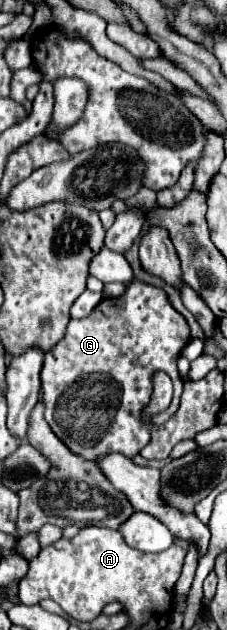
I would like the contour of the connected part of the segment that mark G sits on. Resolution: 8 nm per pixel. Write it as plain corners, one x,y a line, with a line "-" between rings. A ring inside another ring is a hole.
140,281
128,283
128,289
122,297
104,299
86,319
72,319
68,323
64,339
44,355
42,367
42,401
46,405
44,419
64,445
68,445
72,453
84,457
86,461
98,461
98,457
104,457
106,453
122,453
132,459
150,441
150,425
166,423
178,409
184,383
176,369
176,361
188,341
190,341
188,323
170,305
162,289
-
156,371
164,371
174,381
174,399
168,409
152,415
150,423
146,423
142,419
142,411
150,403
152,375

